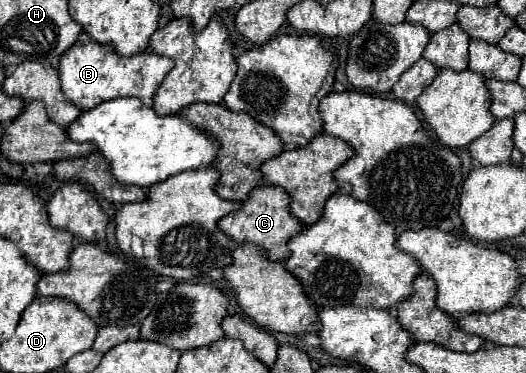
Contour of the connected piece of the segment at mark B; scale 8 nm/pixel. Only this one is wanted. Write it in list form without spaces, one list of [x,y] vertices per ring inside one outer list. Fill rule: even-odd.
[[[95,41],[75,43],[71,45],[59,59],[59,81],[67,101],[75,103],[81,111],[91,109],[107,99],[117,97],[151,97],[155,87],[163,81],[163,75],[171,71],[171,59],[163,55],[155,55],[151,51],[143,51],[131,57],[119,57],[111,51],[111,47],[101,47]]]

